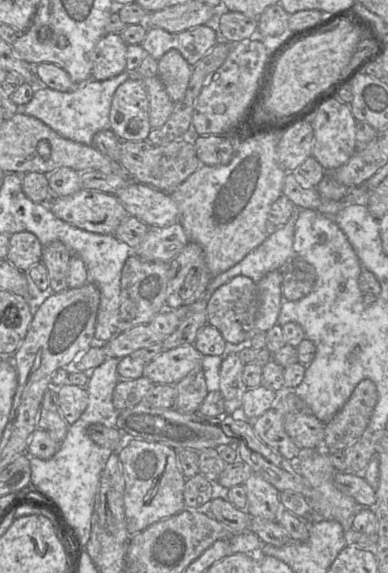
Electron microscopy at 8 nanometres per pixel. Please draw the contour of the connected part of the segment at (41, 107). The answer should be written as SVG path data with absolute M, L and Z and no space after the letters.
M125 70L118 76L107 80L99 81L90 78L68 92L53 90L39 82L30 84L36 85L34 96L27 104L17 106L17 114L26 114L41 120L63 138L85 145L93 145L94 135L111 127L110 111L115 91L132 75L133 73Z

